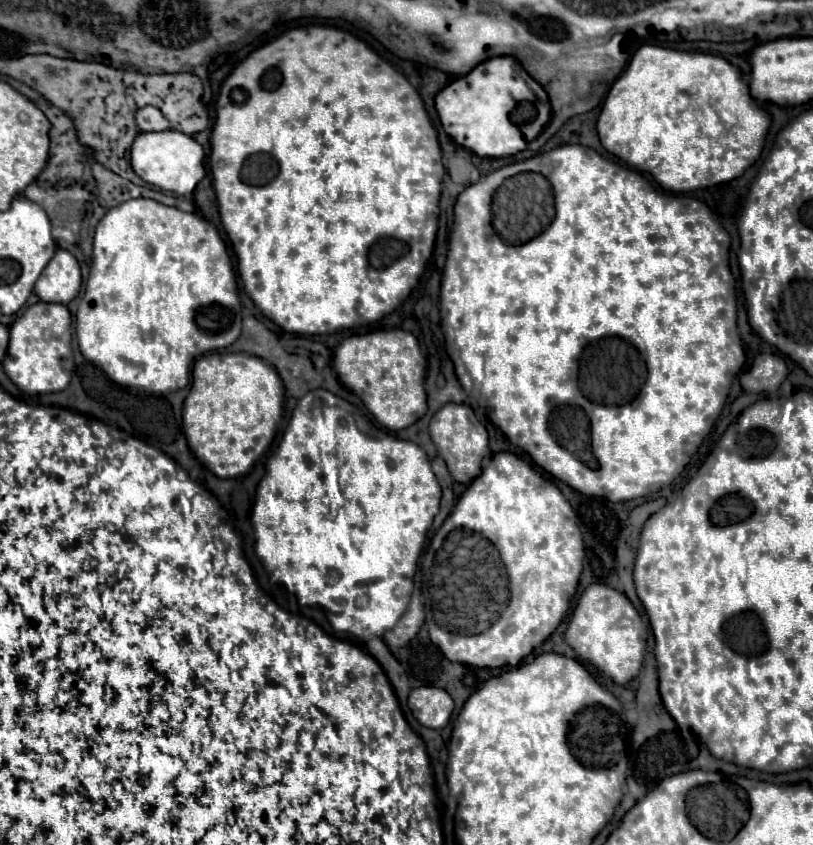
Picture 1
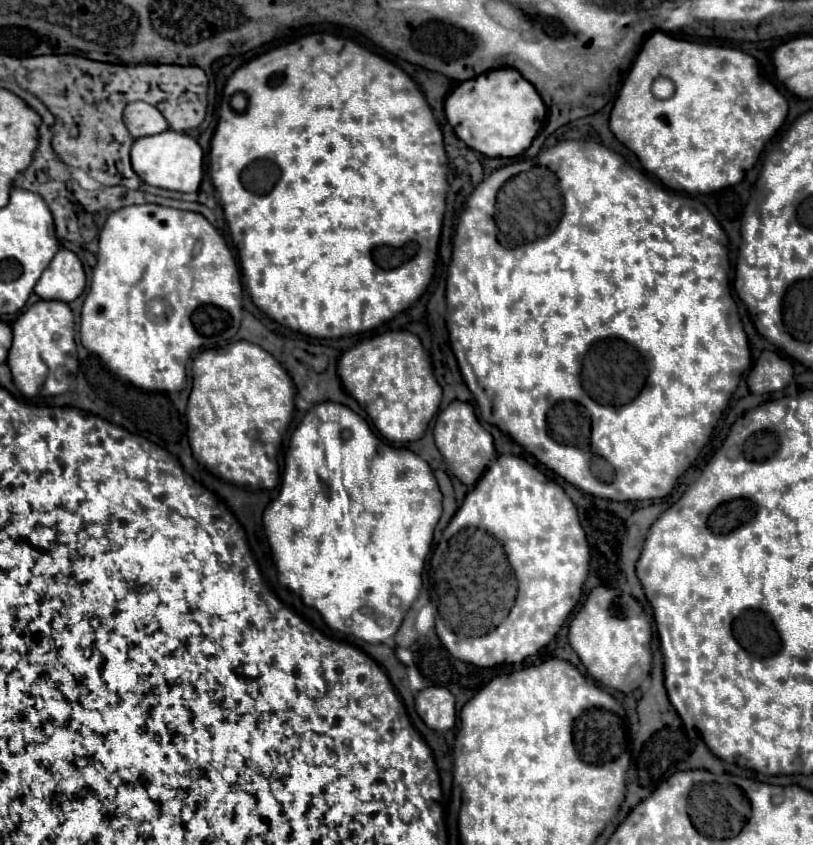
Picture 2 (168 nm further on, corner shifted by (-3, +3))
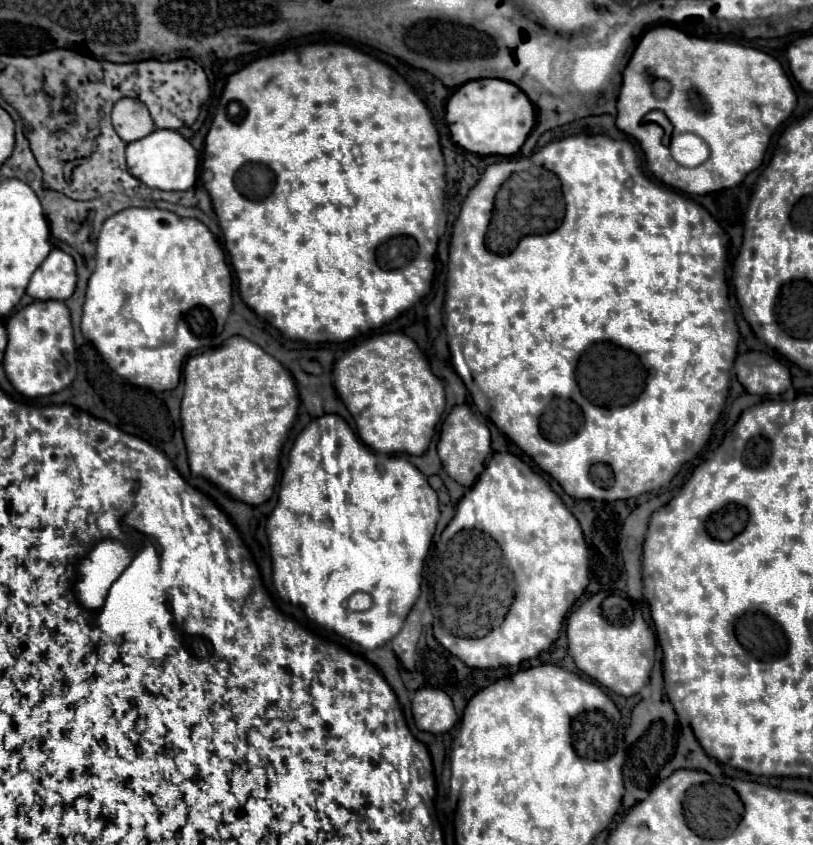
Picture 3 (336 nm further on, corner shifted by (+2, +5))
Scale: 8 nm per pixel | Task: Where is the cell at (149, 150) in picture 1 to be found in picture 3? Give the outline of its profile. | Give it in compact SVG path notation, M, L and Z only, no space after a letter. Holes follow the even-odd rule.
M154 130L126 146L126 162L132 176L158 190L188 190L196 184L200 157L189 140L177 130Z

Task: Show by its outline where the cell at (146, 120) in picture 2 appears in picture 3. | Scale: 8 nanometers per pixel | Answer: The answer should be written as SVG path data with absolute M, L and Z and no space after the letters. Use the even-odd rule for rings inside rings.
M122 98L114 104L112 126L126 144L140 140L156 130L148 114L148 108L140 100L134 100L134 98Z

